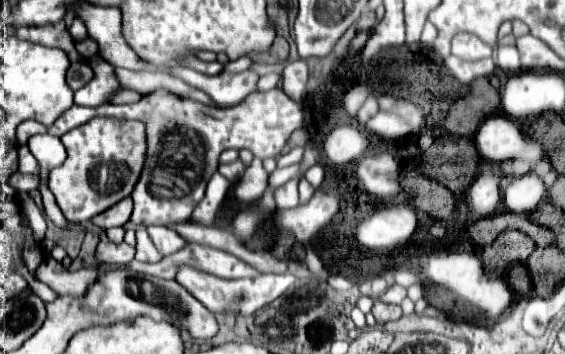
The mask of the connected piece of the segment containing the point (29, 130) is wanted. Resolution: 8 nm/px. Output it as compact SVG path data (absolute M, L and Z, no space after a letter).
M23 121L19 127L17 127L17 139L19 139L19 145L27 145L29 137L37 135L37 133L47 133L47 129L37 123L37 121Z

